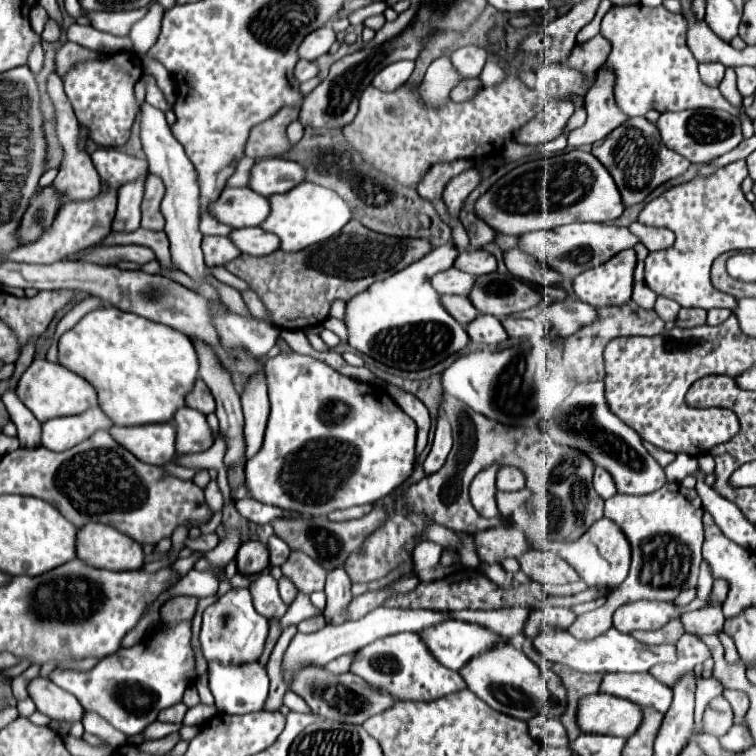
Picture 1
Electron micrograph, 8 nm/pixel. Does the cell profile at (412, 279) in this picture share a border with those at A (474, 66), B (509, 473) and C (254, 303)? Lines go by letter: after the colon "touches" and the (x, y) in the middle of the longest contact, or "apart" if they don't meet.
A: apart
B: apart
C: apart

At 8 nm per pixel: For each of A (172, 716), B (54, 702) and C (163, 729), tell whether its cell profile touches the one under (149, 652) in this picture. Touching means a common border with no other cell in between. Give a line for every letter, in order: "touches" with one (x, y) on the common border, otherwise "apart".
A: touches (167, 708)
B: touches (67, 691)
C: touches (148, 725)

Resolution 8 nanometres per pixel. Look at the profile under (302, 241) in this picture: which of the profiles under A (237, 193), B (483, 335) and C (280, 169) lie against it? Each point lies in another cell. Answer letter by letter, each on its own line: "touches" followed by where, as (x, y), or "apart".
A: touches (268, 213)
B: apart
C: touches (286, 192)

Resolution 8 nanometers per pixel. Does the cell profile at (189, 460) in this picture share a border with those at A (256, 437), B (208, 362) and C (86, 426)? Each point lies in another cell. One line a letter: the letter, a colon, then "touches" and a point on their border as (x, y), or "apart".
A: apart
B: touches (224, 451)
C: apart

